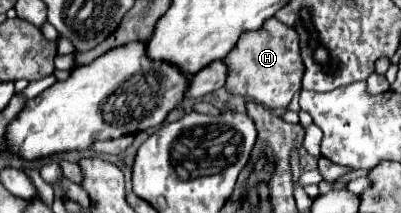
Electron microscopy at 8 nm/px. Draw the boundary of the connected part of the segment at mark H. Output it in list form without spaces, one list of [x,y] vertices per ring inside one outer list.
[[[270,17],[256,31],[246,31],[236,43],[234,51],[226,55],[224,65],[228,67],[226,91],[254,99],[268,109],[286,109],[302,83],[302,59],[298,51],[298,33],[278,19]]]

